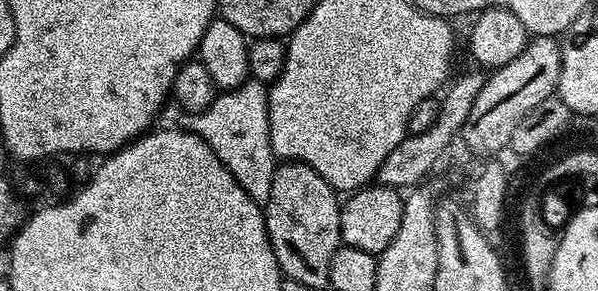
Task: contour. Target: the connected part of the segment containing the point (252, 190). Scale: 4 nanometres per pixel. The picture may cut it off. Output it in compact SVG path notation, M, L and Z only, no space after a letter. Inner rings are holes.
M248 79L235 89L220 92L209 107L200 113L178 114L178 128L188 129L213 147L217 159L241 183L241 187L255 202L263 207L267 204L269 166L269 107L267 106L268 86L264 82Z

